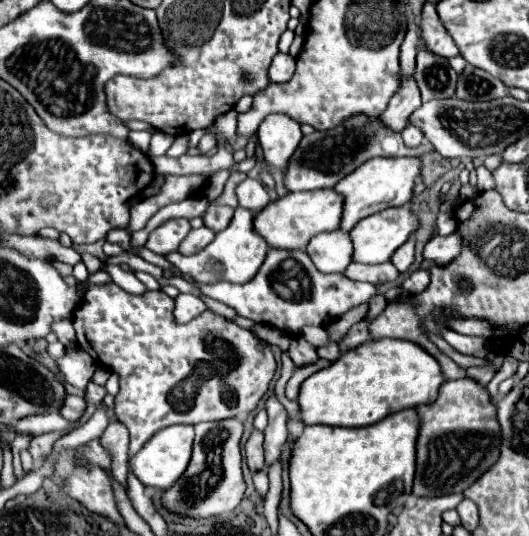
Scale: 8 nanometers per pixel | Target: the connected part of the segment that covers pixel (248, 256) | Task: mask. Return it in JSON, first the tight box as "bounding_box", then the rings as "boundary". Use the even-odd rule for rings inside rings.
{"bounding_box":[164,206,268,284],"boundary":[[[238,206],[228,228],[218,232],[216,240],[210,242],[204,250],[200,250],[198,254],[192,254],[192,256],[172,252],[172,254],[166,254],[164,258],[170,264],[174,264],[182,274],[190,274],[194,280],[198,280],[202,284],[212,284],[216,280],[244,284],[244,282],[252,280],[252,276],[256,276],[256,272],[260,270],[260,264],[264,262],[264,258],[268,254],[266,240],[260,238],[260,234],[254,230],[254,216],[256,214],[252,210]]]}

